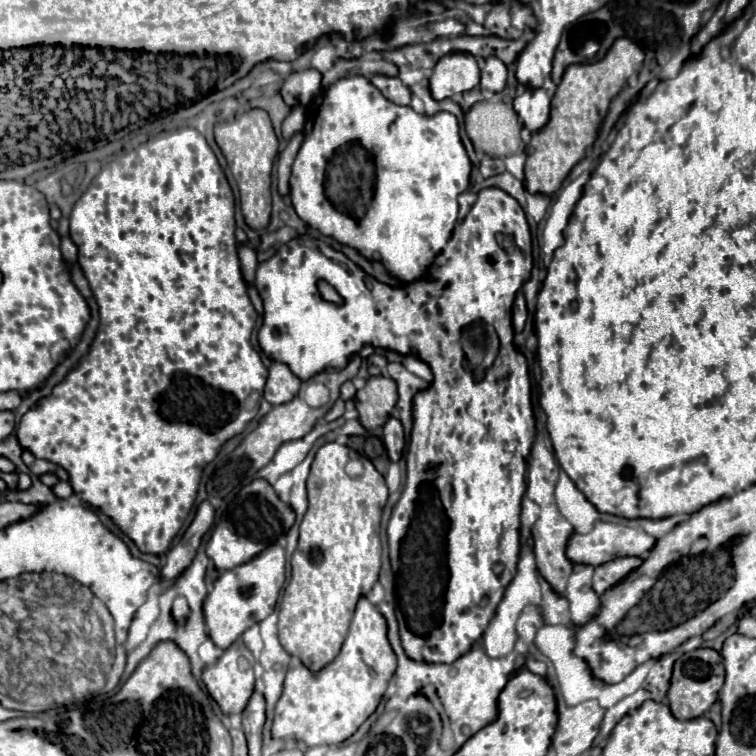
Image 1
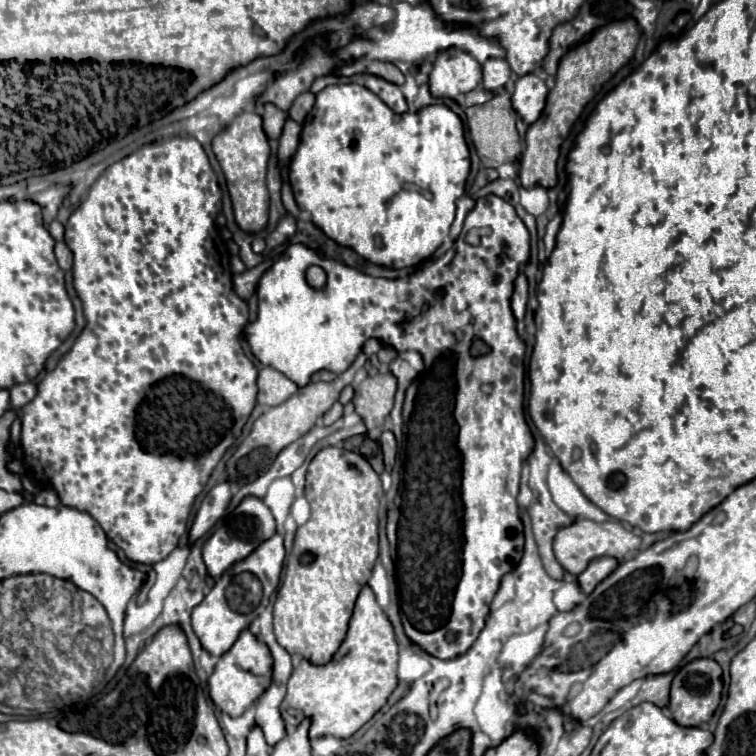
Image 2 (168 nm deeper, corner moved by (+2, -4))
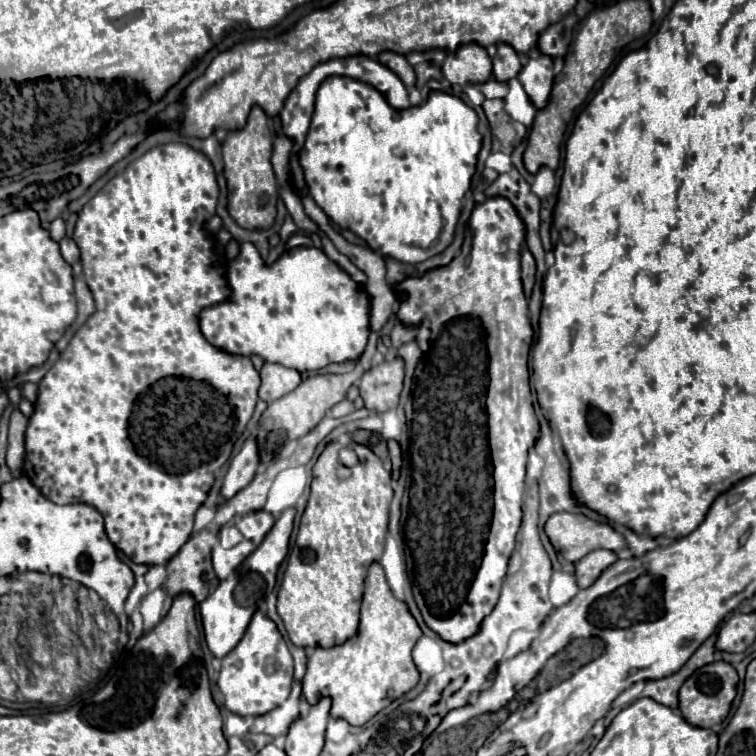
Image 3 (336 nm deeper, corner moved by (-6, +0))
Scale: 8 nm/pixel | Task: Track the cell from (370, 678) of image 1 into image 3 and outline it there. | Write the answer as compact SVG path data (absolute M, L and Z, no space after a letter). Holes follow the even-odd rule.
M374 562L368 568L358 632L342 646L314 650L302 678L302 698L308 704L316 704L320 698L330 696L332 718L344 718L352 726L364 726L390 702L418 684L420 676L412 662L412 648L420 636L422 632L416 620L406 604L394 598L382 566Z

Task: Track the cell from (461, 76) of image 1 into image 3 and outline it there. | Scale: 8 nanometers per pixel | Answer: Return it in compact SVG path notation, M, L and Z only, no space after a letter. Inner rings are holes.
M470 42L446 56L442 72L450 84L482 84L492 76L492 60L486 48Z

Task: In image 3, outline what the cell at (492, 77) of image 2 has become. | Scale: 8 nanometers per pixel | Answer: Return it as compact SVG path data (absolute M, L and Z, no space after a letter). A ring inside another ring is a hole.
M500 44L498 46L498 52L492 58L492 64L494 64L494 78L498 82L508 82L510 78L516 78L520 68L522 68L520 56L508 44Z

